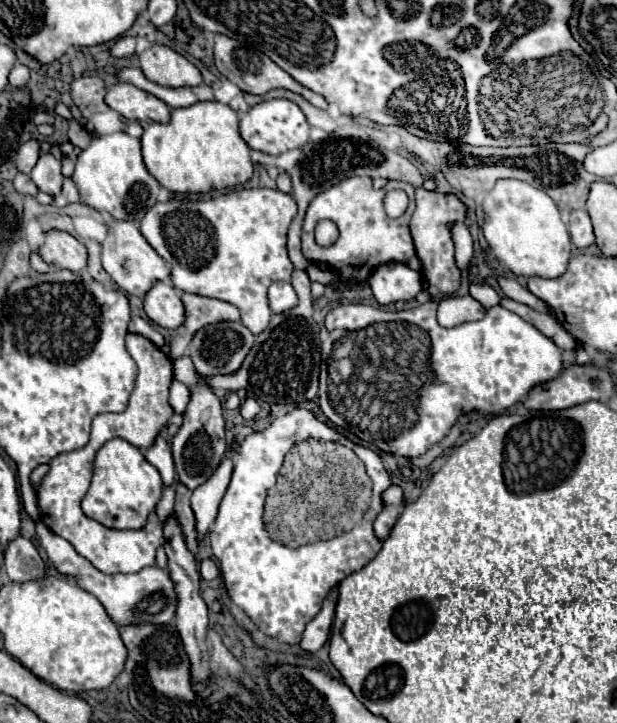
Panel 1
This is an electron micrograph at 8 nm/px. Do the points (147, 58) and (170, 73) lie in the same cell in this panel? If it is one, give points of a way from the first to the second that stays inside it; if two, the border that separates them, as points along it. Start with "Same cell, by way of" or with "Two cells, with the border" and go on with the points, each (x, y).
Same cell, by way of (156, 73)

